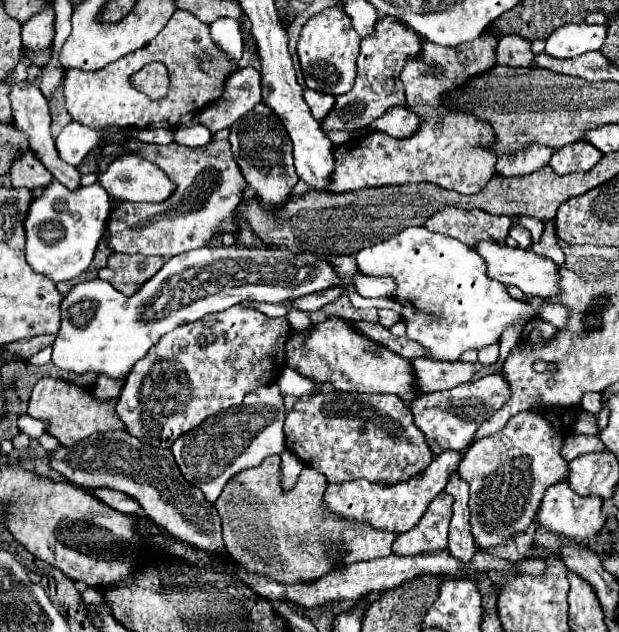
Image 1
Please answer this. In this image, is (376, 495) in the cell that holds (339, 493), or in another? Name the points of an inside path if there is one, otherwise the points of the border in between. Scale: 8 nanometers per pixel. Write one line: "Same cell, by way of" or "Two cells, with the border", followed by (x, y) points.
Same cell, by way of (358, 494)

